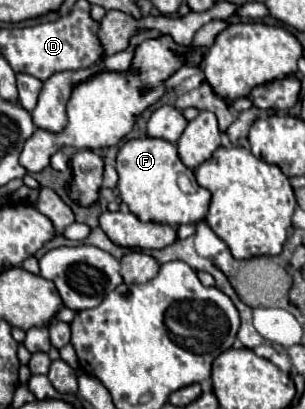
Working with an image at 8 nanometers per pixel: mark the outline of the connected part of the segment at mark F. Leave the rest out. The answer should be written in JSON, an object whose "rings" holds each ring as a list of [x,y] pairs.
{"rings":[[[158,138],[128,140],[118,152],[116,170],[120,176],[120,200],[142,222],[158,222],[168,226],[198,224],[208,212],[210,192],[200,187],[193,171],[180,162],[176,144]]]}

